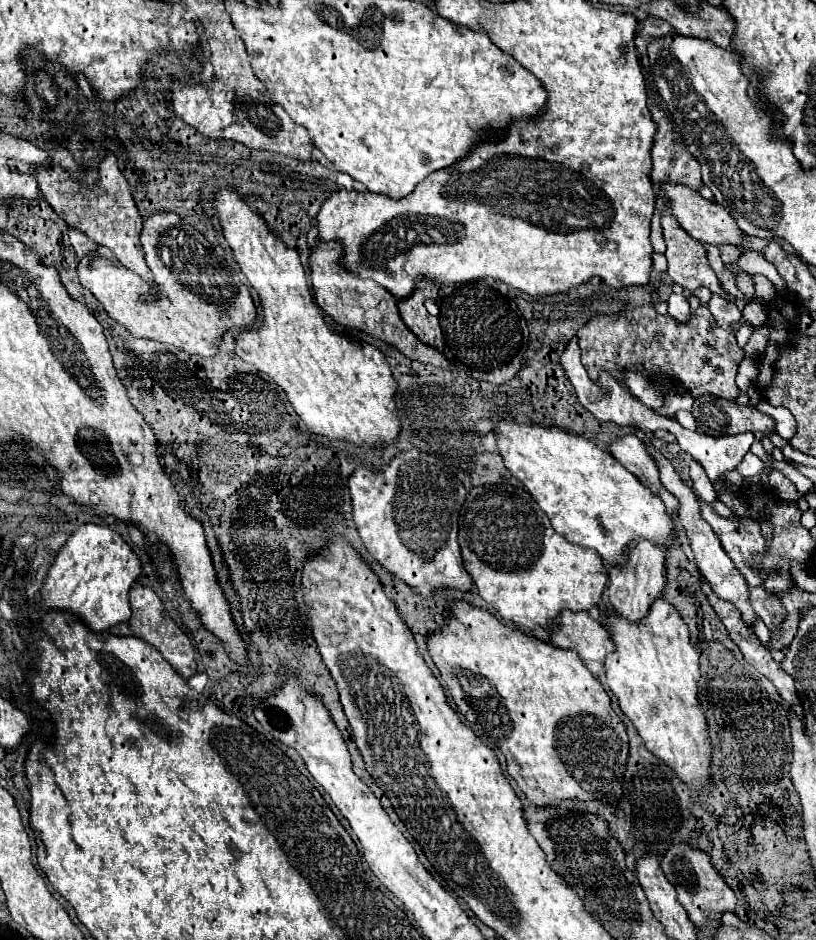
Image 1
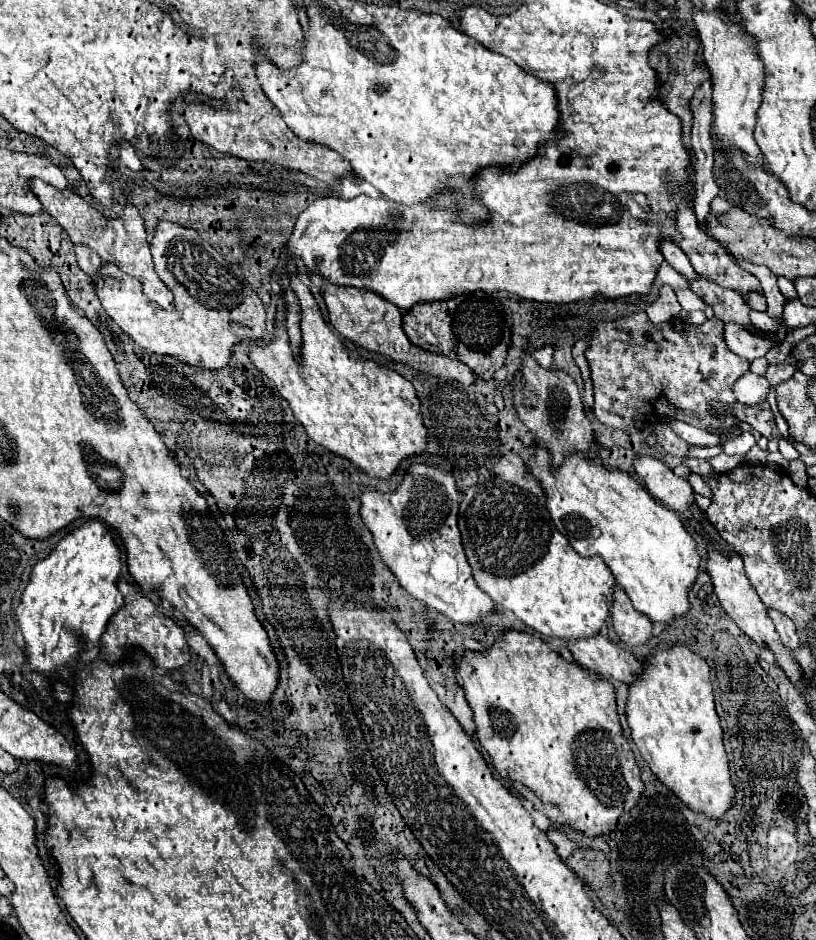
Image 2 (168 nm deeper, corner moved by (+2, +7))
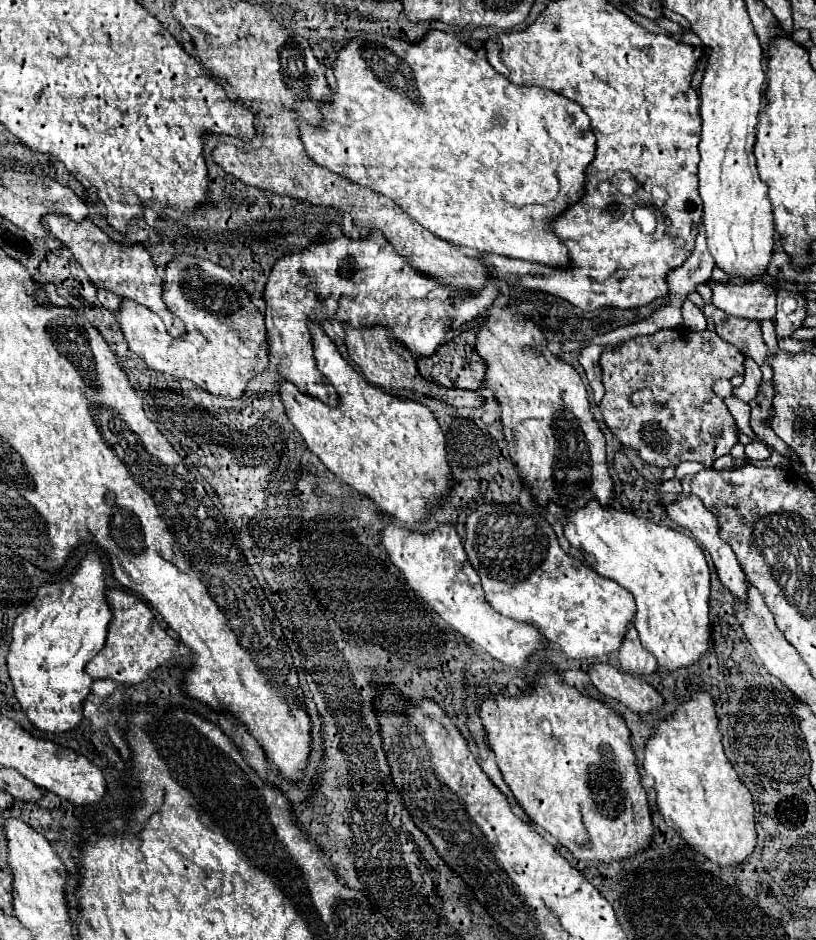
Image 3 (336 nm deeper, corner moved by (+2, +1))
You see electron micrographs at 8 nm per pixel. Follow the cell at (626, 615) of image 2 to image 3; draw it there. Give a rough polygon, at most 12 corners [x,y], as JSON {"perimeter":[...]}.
{"perimeter":[[633,624],[619,648],[621,668],[653,674],[657,660],[643,648]]}

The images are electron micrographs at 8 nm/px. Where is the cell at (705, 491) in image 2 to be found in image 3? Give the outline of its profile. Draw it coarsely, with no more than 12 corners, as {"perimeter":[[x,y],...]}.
{"perimeter":[[677,478],[661,482],[657,488],[659,502],[673,502],[681,492]]}

